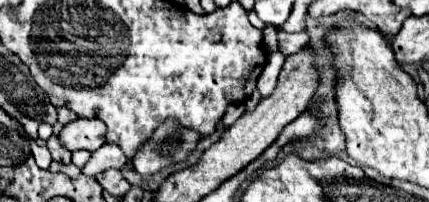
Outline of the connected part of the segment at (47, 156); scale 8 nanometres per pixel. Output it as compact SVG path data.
M29 138L29 144L31 144L31 152L37 165L41 169L49 169L52 162L51 154L46 146L39 146L35 144L35 140Z

